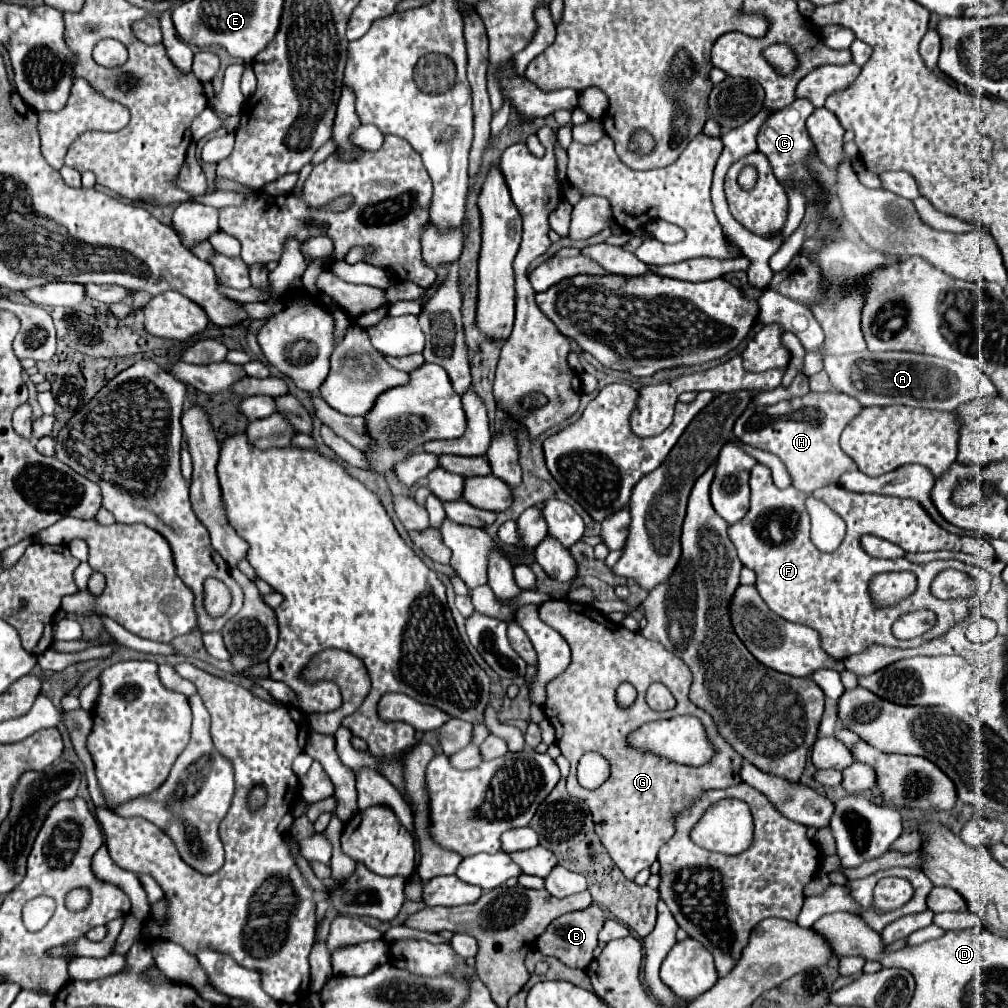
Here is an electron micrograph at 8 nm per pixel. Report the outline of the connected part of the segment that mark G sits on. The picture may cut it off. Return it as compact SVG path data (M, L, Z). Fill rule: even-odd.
M547 600L547 602L543 602L539 606L539 618L547 626L557 630L567 640L567 644L571 646L571 658L573 658L571 668L567 668L563 674L559 674L557 678L553 678L547 684L547 700L543 704L543 712L547 714L547 720L555 728L555 742L559 744L563 756L571 764L571 772L567 776L567 790L569 790L571 796L581 798L589 806L599 840L607 848L607 852L613 858L613 862L617 864L617 868L629 880L633 880L635 874L639 874L643 868L649 868L657 860L657 852L661 850L661 846L671 840L671 836L675 834L675 816L679 812L689 808L707 790L729 788L729 786L735 786L735 784L741 782L739 772L741 772L743 756L737 754L733 750L733 746L729 742L725 742L725 738L717 732L717 724L713 724L713 718L705 710L691 704L691 700L687 696L689 694L689 684L691 684L689 668L683 664L683 660L679 656L673 656L673 652L665 650L663 644L645 640L641 634L631 632L625 626L611 622L605 614L595 610L593 606L581 606L581 604L575 604L575 602L569 602L569 600ZM621 682L631 682L637 688L637 700L629 708L621 708L615 702L615 692L617 692L617 686ZM651 682L663 682L671 690L671 694L677 700L677 706L673 710L655 712L647 706L645 690ZM679 714L691 714L691 716L701 718L701 722L707 728L707 734L709 734L711 742L717 748L717 754L715 754L713 762L709 762L705 766L699 766L699 768L691 768L691 766L669 762L661 756L653 756L651 752L635 750L627 742L627 736L633 730L641 728L641 724L661 720L661 718L673 718L673 716L679 716ZM587 750L603 754L611 764L611 776L597 790L585 790L577 784L577 760Z

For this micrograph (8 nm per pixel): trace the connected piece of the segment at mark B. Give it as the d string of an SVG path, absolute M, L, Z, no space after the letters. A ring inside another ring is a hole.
M591 904L585 910L565 914L553 920L545 930L545 934L537 938L537 950L545 956L553 956L561 960L569 968L587 968L593 960L593 950L597 948L597 934L603 928L603 922L605 922L605 914L599 908L599 904Z

